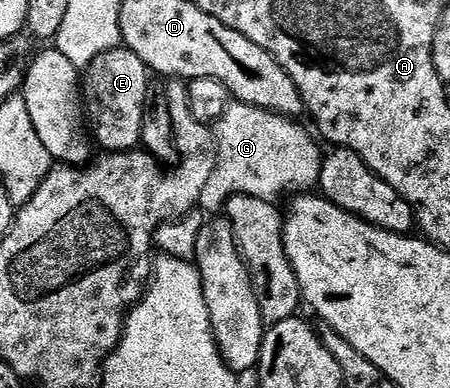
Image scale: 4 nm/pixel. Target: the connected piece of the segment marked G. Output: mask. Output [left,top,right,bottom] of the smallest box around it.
[199,101,325,211]

